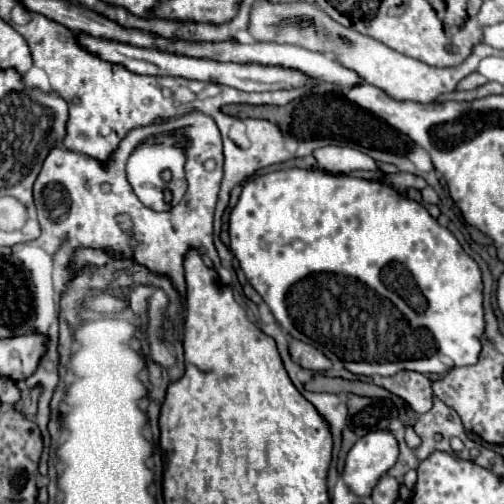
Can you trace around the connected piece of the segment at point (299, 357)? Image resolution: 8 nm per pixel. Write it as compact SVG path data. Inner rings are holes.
M293 339L289 343L289 355L303 369L311 369L311 371L327 371L327 369L331 369L331 361L321 351L317 351L315 347L311 347L307 343L301 343L297 339Z

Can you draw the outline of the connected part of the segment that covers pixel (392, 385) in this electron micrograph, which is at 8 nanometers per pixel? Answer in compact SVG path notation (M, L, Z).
M401 371L391 377L383 377L383 387L393 395L405 399L415 413L427 413L433 405L431 381L415 371Z

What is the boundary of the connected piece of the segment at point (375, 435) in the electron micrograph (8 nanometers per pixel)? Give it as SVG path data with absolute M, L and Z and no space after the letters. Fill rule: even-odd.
M371 431L361 437L345 459L343 481L357 497L367 497L375 483L397 463L399 445L389 431Z

